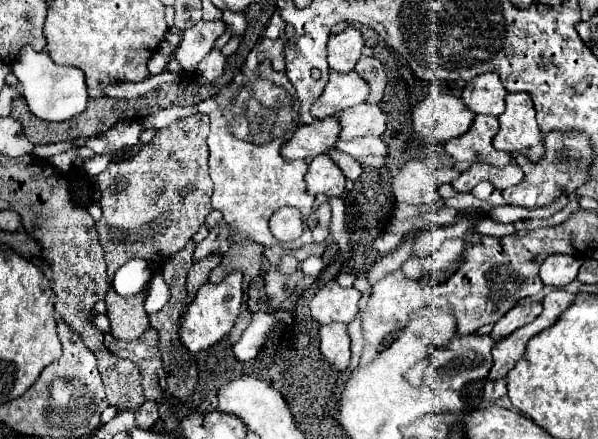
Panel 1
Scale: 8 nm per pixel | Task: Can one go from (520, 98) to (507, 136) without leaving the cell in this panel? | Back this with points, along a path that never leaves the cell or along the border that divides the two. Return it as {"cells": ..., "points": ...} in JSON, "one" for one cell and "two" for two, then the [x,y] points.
{"cells":"one","points":[[510,106],[514,120],[518,132]]}

